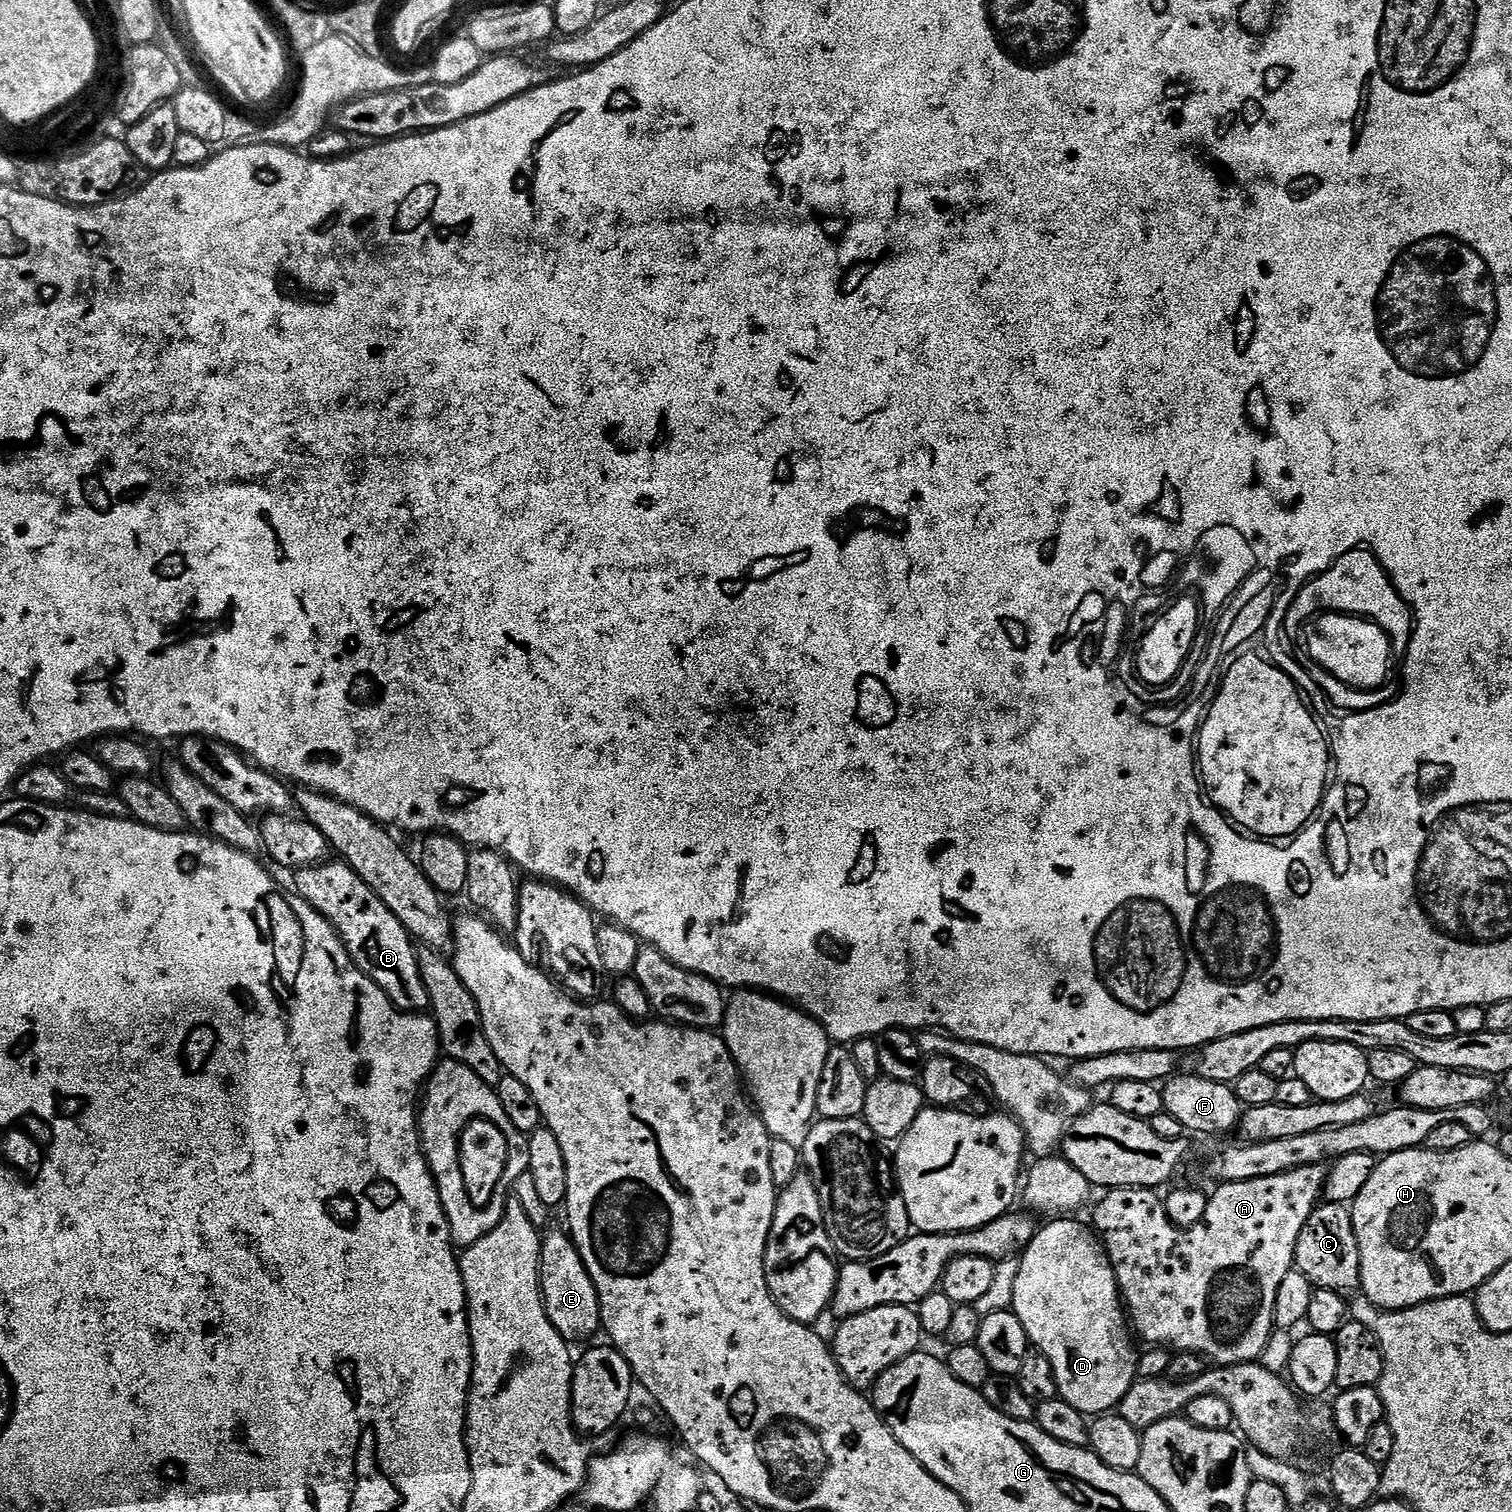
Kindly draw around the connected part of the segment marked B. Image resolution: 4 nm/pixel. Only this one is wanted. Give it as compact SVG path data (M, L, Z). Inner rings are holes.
M339 858L329 859L312 868L301 868L295 876L295 895L310 902L310 906L314 906L318 914L325 916L335 926L336 932L340 935L340 941L346 946L352 961L392 999L392 1003L400 1011L423 1013L429 1007L428 988L424 984L424 975L421 974L418 966L416 957L418 948L408 931L402 926L402 922L398 922L394 914L390 914L390 906L386 906L386 902L382 902L382 898L378 898L378 894L374 894L374 890L370 890L370 886L366 886L362 878L358 878L356 871Z

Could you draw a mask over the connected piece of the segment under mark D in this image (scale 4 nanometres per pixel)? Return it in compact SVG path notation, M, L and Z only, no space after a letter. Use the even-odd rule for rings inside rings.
M1052 1218L1045 1224L1048 1225L1045 1228L1043 1225L1037 1231L1036 1237L1029 1242L1028 1247L1024 1249L1019 1257L1020 1269L1014 1278L1014 1298L1012 1299L1011 1311L1015 1312L1018 1322L1022 1322L1031 1347L1035 1351L1046 1354L1046 1358L1050 1358L1050 1366L1054 1366L1054 1378L1056 1379L1056 1391L1059 1399L1070 1402L1070 1406L1074 1406L1074 1410L1085 1414L1111 1413L1119 1405L1120 1399L1128 1393L1130 1386L1136 1383L1138 1379L1138 1351L1136 1352L1135 1346L1132 1345L1134 1336L1130 1331L1130 1321L1122 1303L1120 1287L1112 1269L1108 1251L1104 1249L1104 1245L1101 1244L1100 1238L1095 1231L1087 1223L1085 1223L1086 1225L1079 1224L1076 1218Z

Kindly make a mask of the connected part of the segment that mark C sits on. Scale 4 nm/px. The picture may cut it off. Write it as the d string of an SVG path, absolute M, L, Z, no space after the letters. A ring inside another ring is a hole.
M1324 1202L1312 1211L1306 1226L1302 1226L1302 1234L1298 1234L1294 1268L1306 1274L1313 1289L1325 1288L1349 1294L1360 1288L1360 1251L1349 1205Z

